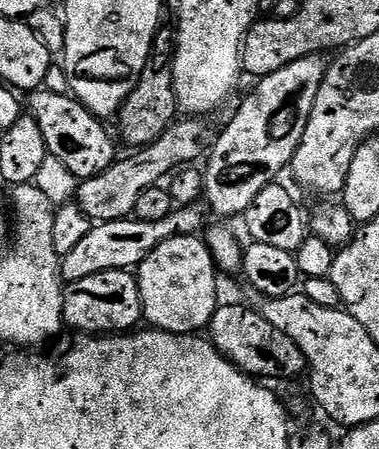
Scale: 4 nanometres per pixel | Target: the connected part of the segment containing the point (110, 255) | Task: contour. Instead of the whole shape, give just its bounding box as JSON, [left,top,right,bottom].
[61,206,204,281]

